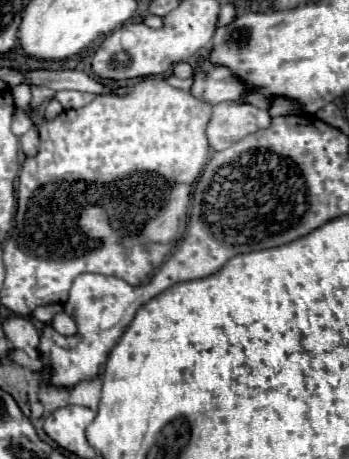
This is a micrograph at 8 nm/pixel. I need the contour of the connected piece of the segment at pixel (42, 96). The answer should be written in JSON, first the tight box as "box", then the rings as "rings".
{"box":[31,85,55,109],"rings":[[[31,85],[31,93],[33,93],[33,99],[31,99],[31,107],[33,107],[33,109],[41,107],[45,101],[49,101],[49,99],[55,97],[55,91],[53,91],[53,89],[39,87],[39,85]]]}

